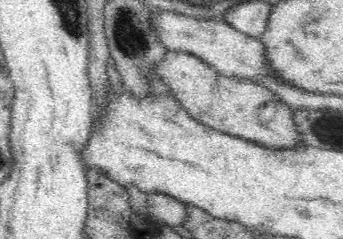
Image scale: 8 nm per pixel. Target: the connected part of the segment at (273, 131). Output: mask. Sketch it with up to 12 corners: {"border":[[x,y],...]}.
{"border":[[184,51],[155,72],[195,120],[269,149],[305,144],[260,83]]}

